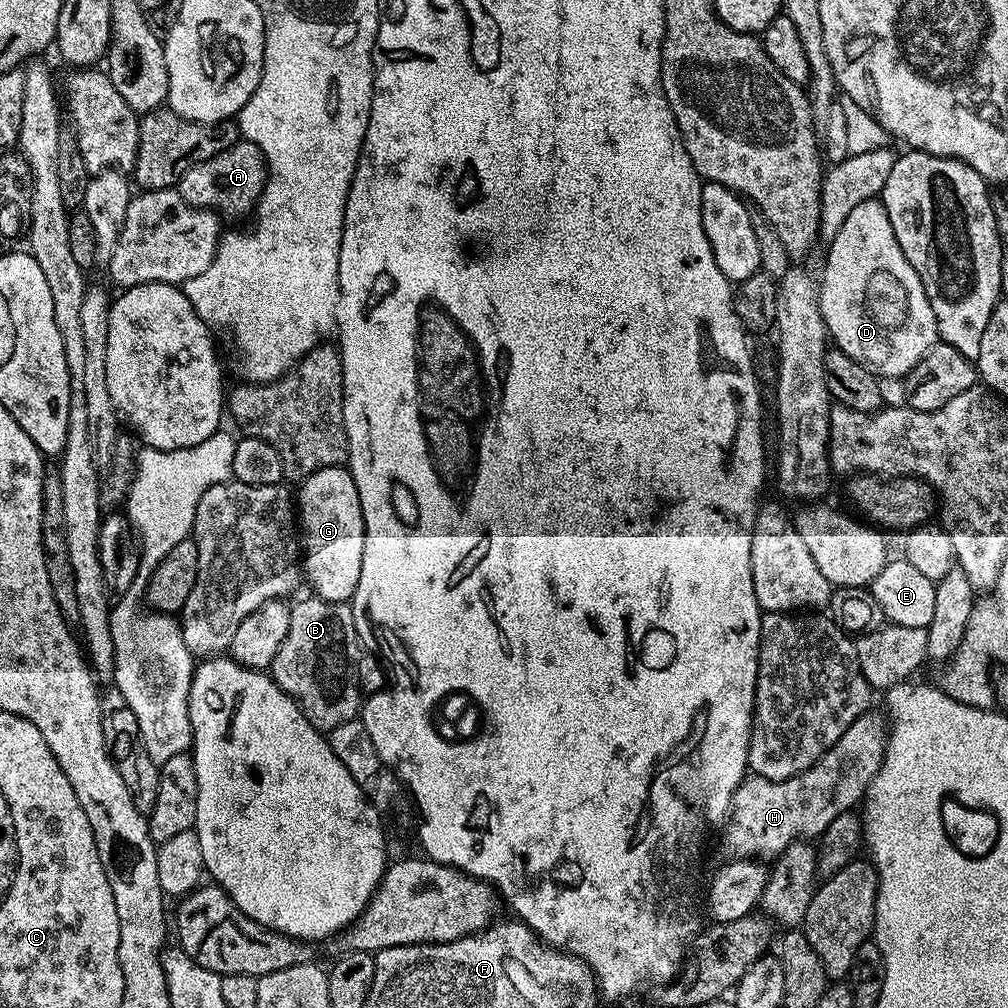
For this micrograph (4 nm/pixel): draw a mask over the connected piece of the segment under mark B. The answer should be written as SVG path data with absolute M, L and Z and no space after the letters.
M319 598L300 600L291 605L290 630L286 630L286 638L278 654L274 654L274 662L270 675L282 691L302 710L302 714L320 732L332 732L334 726L342 726L342 722L357 719L362 712L362 695L360 696L360 676L356 673L356 659L360 656L360 640L356 637L358 617L352 610L351 603L339 604L326 602Z

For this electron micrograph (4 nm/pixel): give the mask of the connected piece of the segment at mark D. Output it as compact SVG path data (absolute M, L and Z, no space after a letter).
M879 199L867 200L862 202L862 206L857 206L846 218L846 222L842 222L842 230L838 230L838 234L827 245L828 261L824 264L824 280L819 281L820 285L820 309L822 310L822 318L827 335L830 337L837 349L845 352L850 358L854 358L858 363L863 364L865 368L871 370L877 377L885 376L905 377L913 366L927 354L929 348L933 348L938 340L938 326L932 311L928 308L928 299L926 298L926 290L920 287L920 279L914 270L914 266L910 266L910 262L906 262L906 254L902 254L902 246L898 246L898 238L894 238L894 226L890 226L890 218L886 214L886 210L882 207Z

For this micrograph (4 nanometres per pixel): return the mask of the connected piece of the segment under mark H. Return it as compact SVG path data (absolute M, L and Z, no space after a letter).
M869 710L853 722L850 730L842 734L840 741L813 768L807 768L794 778L771 780L751 774L745 775L744 781L732 795L732 811L722 825L724 837L721 838L720 844L724 847L725 857L738 860L755 858L764 862L767 861L767 856L775 858L782 855L798 839L819 837L820 833L826 830L826 826L830 826L830 822L838 818L838 814L853 811L863 801L870 782L876 777L884 761L885 743L885 717L881 713L879 716L876 710Z

